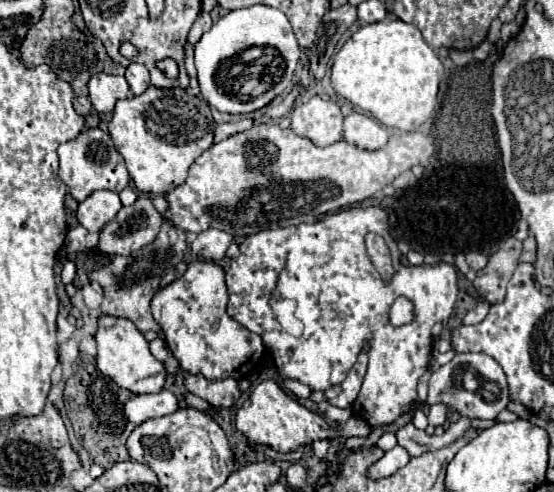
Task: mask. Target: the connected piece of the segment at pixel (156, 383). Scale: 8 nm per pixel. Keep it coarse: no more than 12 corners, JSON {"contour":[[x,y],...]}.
{"contour":[[97,318],[97,368],[133,394],[165,366],[127,318]]}

